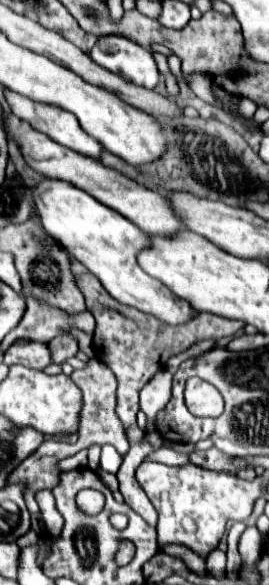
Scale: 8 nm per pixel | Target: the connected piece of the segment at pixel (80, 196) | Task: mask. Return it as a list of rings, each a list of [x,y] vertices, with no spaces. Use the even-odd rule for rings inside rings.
[[[58,179],[42,181],[36,187],[34,203],[44,229],[52,237],[56,237],[74,259],[78,259],[90,273],[94,273],[114,299],[124,305],[136,307],[138,311],[154,315],[168,325],[188,323],[196,317],[196,311],[188,301],[176,297],[168,287],[164,287],[164,283],[152,279],[146,271],[142,271],[136,255],[152,247],[152,241],[144,231],[140,231],[118,211],[102,205],[86,191]]]

